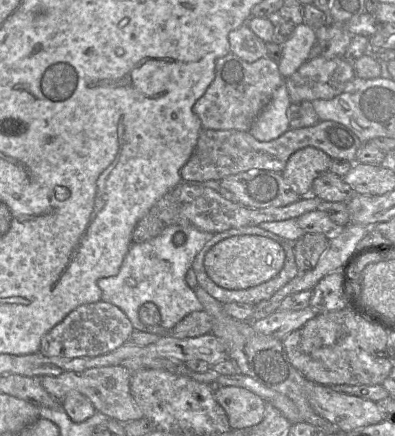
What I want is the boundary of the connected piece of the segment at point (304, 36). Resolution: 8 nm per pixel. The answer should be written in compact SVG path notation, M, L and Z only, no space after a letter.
M304 23L295 26L292 35L282 46L282 57L278 62L279 71L285 79L309 59L311 48L316 42L315 29Z

